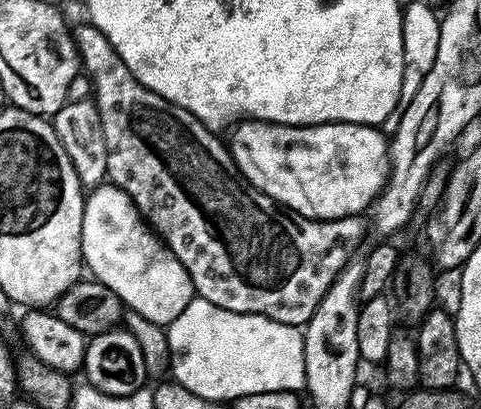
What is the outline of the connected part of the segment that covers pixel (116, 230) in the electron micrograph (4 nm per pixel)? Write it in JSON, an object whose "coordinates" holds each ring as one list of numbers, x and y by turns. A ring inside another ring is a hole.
{"coordinates":[[100,184,84,197,81,248,86,269,91,269,90,277,113,291,130,313,132,310,160,328,181,316,196,297,195,285,181,260,148,226,147,219,120,186]]}

